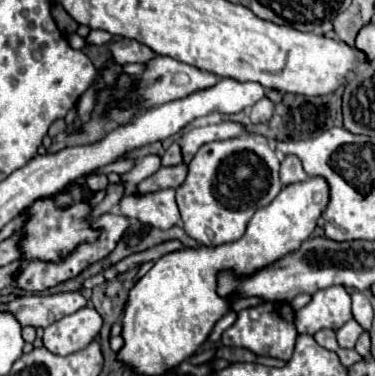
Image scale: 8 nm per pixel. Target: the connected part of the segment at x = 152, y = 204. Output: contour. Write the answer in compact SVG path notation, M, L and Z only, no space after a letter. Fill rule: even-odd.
M125 189L123 197L119 199L119 209L125 217L139 219L141 223L157 229L169 229L181 219L173 189L161 189L145 195Z

